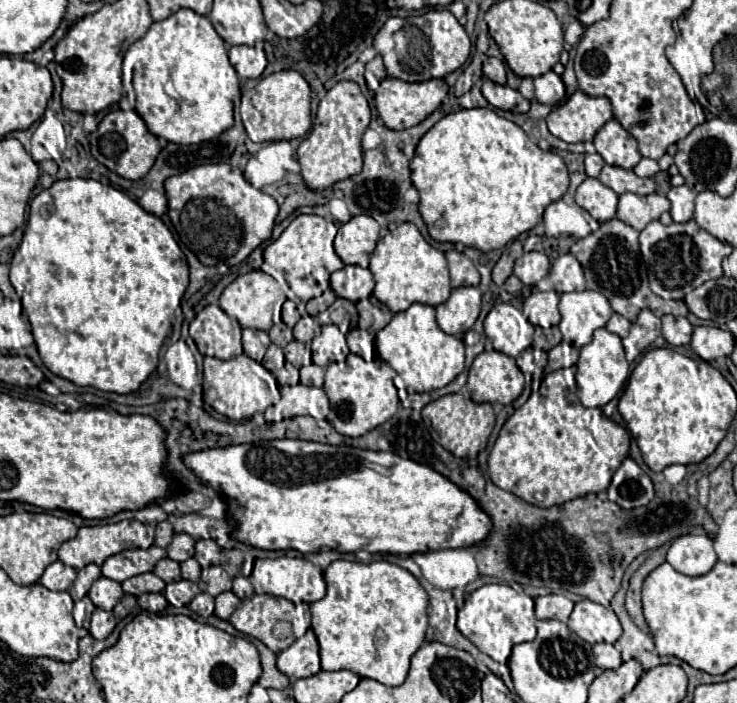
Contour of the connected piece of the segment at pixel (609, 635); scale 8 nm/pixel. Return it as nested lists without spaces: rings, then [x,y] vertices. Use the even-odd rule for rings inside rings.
[[[583,599],[575,603],[575,609],[567,621],[569,629],[577,633],[583,641],[595,645],[595,643],[615,643],[623,629],[613,613],[613,609],[603,607],[599,603],[593,603],[589,599]]]

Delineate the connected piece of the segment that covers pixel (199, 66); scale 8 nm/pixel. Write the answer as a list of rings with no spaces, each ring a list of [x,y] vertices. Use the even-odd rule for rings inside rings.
[[[179,9],[171,17],[157,21],[141,39],[141,59],[137,61],[133,45],[125,61],[133,61],[133,87],[137,93],[135,111],[143,117],[147,129],[171,143],[193,145],[219,137],[234,125],[235,94],[241,94],[237,71],[229,63],[227,45],[213,29],[211,21],[191,9]],[[173,81],[183,101],[165,95],[165,83]]]

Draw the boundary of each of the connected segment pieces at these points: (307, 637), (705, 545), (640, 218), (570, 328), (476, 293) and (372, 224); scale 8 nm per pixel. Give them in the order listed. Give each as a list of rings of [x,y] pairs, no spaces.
[[[311,629],[303,637],[299,637],[291,647],[277,655],[277,669],[291,679],[311,677],[321,671],[319,643]]]
[[[705,535],[679,537],[667,551],[667,563],[675,571],[689,577],[709,573],[717,563],[717,555],[713,553],[713,539]]]
[[[623,193],[619,195],[617,205],[617,219],[631,225],[633,229],[645,229],[651,221],[657,221],[661,213],[669,211],[669,199],[665,195],[635,195],[635,193]]]
[[[589,289],[581,293],[563,293],[559,301],[559,311],[559,329],[563,333],[563,341],[575,347],[591,343],[593,333],[605,327],[605,323],[613,315],[609,299]]]
[[[457,287],[451,297],[437,305],[439,327],[455,337],[461,337],[473,327],[481,313],[481,291],[479,287]]]
[[[357,215],[339,227],[335,251],[345,265],[369,267],[371,253],[379,241],[379,225],[369,215]]]

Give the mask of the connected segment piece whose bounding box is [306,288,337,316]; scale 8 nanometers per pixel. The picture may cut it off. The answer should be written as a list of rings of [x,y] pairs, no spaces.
[[[329,288],[321,296],[311,299],[306,304],[306,310],[309,315],[316,316],[318,313],[326,310],[336,298],[335,292]]]

